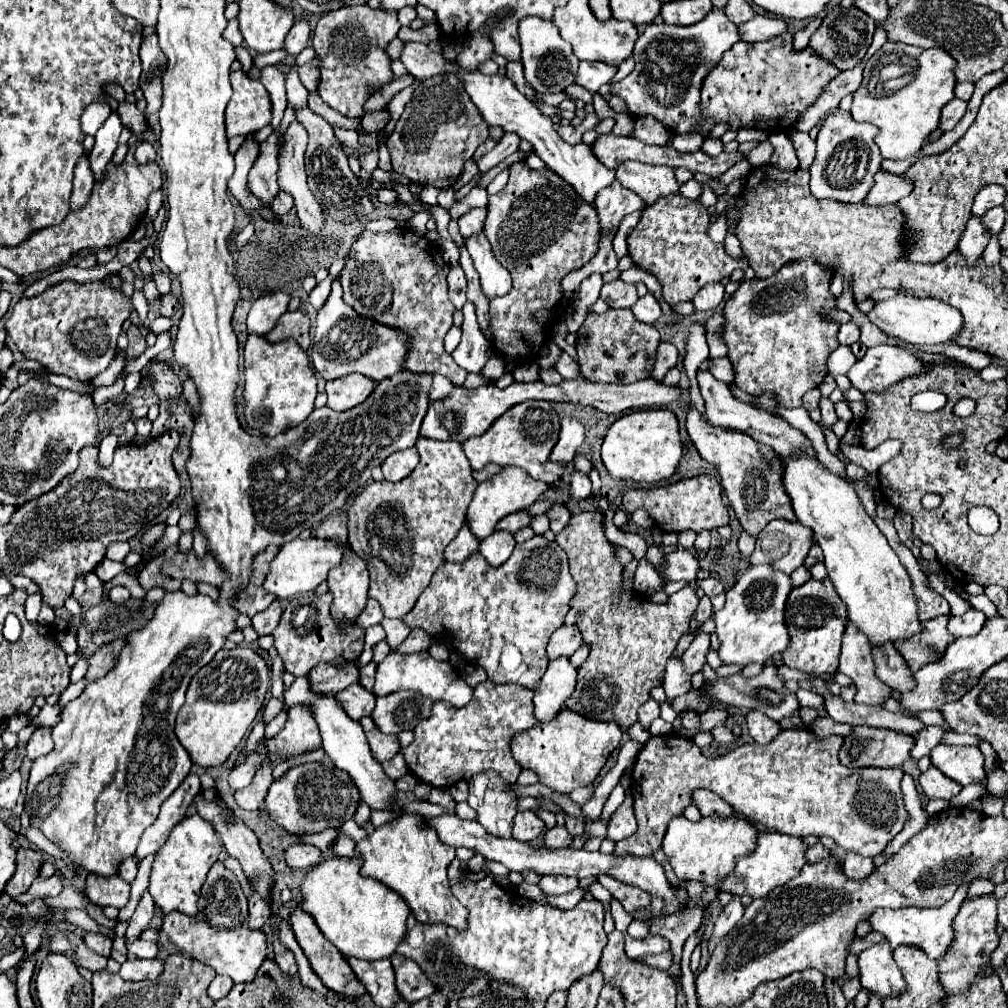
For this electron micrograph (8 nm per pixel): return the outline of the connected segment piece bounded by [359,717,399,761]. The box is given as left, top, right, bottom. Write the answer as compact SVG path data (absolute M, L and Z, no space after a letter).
M363 717L359 723L365 729L365 735L367 735L369 745L371 745L371 753L375 755L377 761L387 761L387 759L391 759L391 757L395 757L399 753L399 739L397 739L397 735L381 733L375 727L371 717Z

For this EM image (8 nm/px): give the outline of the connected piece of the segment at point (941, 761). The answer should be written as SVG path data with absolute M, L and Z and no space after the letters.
M937 745L929 755L933 765L959 785L971 785L985 777L983 755L977 747Z

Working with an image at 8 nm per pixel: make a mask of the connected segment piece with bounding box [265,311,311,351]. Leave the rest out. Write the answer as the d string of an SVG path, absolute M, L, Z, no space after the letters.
M287 311L279 317L273 331L269 331L267 341L281 341L285 337L295 337L303 351L311 345L311 321L303 311Z

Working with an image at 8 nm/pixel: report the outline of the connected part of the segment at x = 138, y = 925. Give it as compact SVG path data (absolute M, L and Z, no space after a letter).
M145 891L143 897L141 897L141 901L139 901L139 905L137 905L137 909L135 909L135 913L133 913L133 917L131 917L131 921L129 921L129 929L125 933L125 937L129 941L139 939L139 933L145 931L145 927L153 919L153 911L155 911L153 897L149 895L149 891Z

